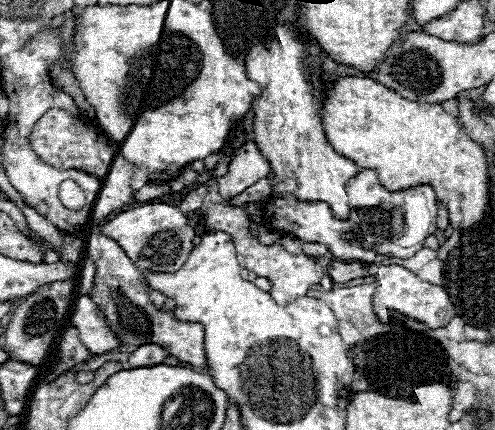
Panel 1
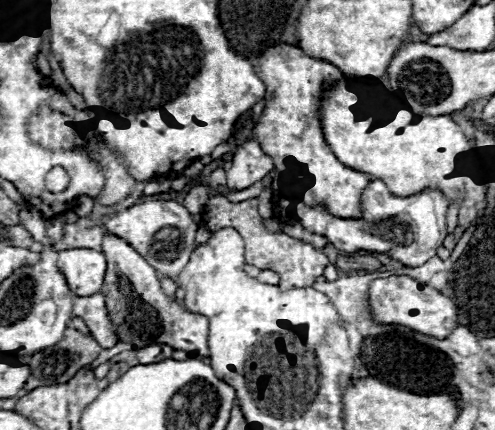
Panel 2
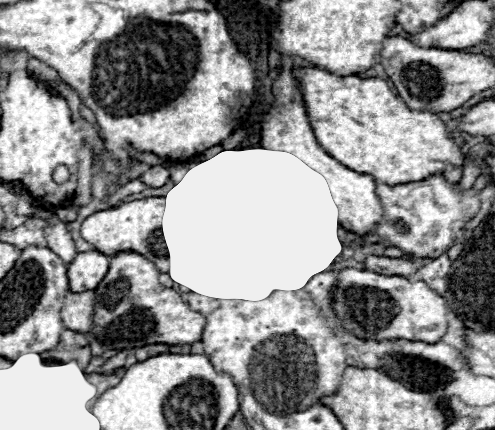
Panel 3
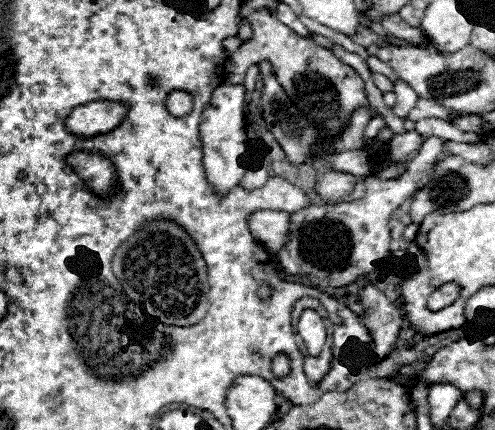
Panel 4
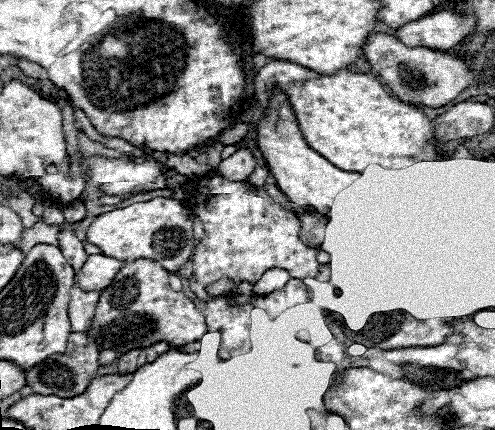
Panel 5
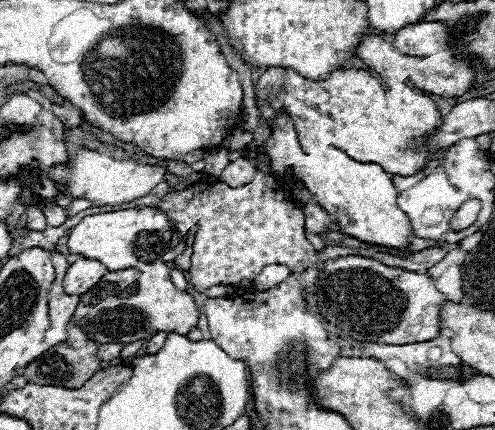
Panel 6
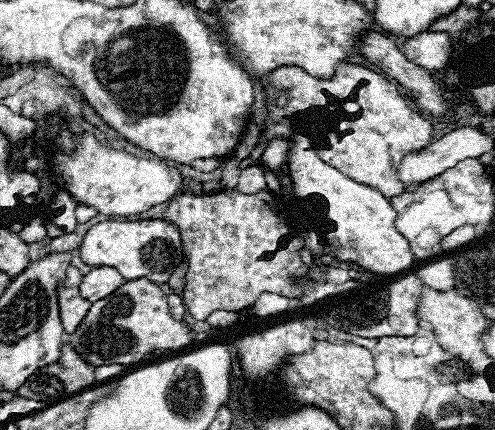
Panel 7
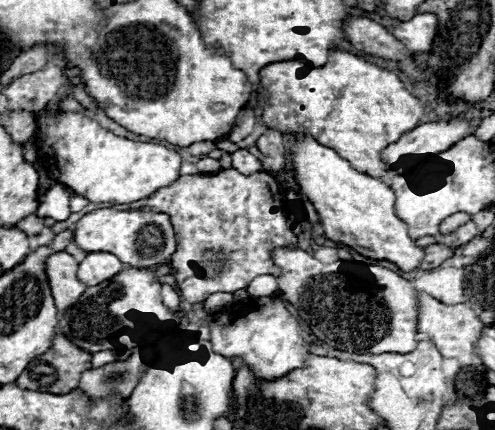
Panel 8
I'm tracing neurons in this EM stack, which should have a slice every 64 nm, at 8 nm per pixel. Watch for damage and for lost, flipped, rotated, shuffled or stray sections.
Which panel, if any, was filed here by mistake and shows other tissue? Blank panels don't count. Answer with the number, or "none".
4

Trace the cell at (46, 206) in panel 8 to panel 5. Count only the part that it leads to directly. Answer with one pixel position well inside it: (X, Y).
(76, 212)

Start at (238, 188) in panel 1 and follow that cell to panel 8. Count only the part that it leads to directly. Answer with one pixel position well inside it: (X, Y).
(245, 162)

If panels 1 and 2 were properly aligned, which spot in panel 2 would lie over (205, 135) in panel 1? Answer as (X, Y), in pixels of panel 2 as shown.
(211, 130)

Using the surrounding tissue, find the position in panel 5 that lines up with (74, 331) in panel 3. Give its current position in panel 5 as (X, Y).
(83, 332)

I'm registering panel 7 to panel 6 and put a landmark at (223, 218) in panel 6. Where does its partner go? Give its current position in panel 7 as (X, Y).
(219, 242)

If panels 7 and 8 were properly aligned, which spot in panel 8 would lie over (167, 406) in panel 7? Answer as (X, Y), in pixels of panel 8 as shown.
(171, 418)

